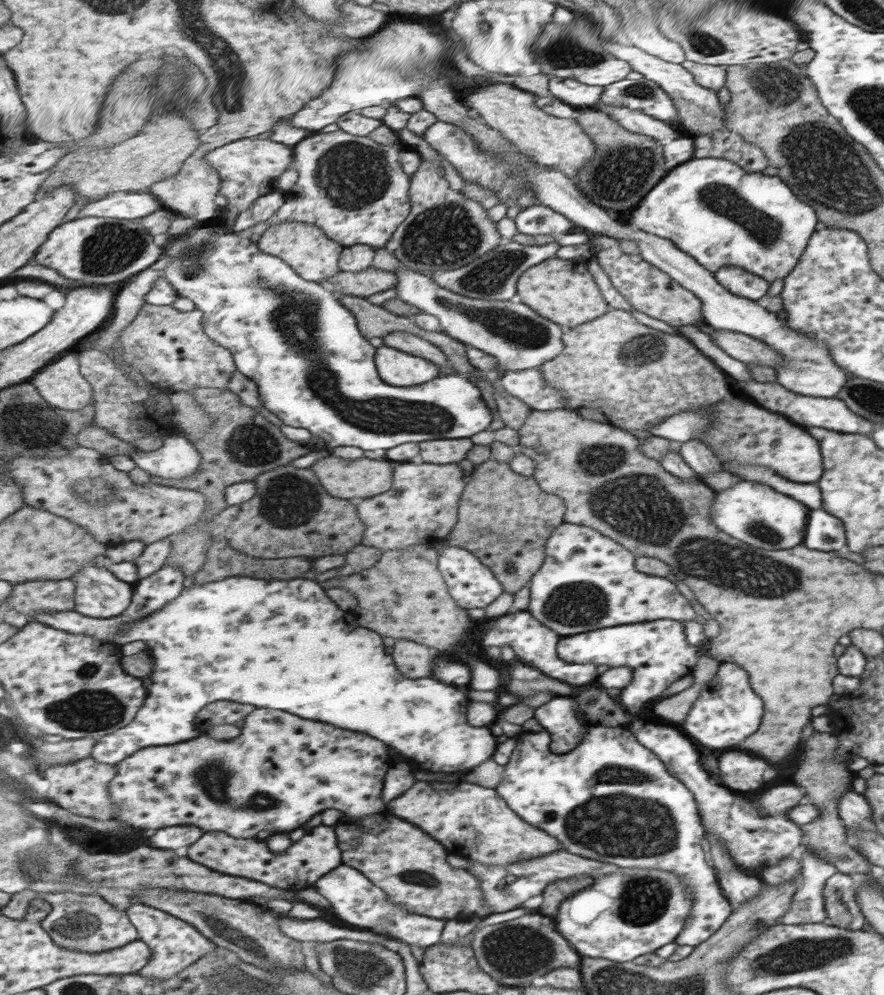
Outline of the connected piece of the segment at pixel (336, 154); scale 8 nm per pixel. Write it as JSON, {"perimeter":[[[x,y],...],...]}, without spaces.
{"perimeter":[[[343,129],[333,132],[314,132],[305,140],[294,146],[294,160],[300,177],[293,188],[284,191],[285,204],[274,217],[266,221],[266,229],[259,230],[259,236],[277,224],[285,222],[303,222],[319,226],[329,238],[344,247],[357,244],[367,245],[373,249],[382,248],[391,237],[391,233],[407,216],[411,204],[408,202],[408,190],[411,176],[404,173],[400,166],[401,148],[399,144],[380,145],[368,136],[353,136]]]}

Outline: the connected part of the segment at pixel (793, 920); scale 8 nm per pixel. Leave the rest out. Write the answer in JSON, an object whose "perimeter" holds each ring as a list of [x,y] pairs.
{"perimeter":[[[805,849],[799,860],[802,880],[796,886],[793,894],[790,910],[777,920],[781,924],[805,924],[825,923],[831,924],[823,908],[823,896],[821,889],[827,878],[837,873],[836,866],[823,859],[819,859],[815,853]]]}

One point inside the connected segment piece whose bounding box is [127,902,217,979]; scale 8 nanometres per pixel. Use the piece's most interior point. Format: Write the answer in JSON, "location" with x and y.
{"location":[176,944]}

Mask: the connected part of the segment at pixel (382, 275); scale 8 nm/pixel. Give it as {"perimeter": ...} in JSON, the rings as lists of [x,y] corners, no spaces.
{"perimeter":[[[370,266],[360,272],[341,271],[337,277],[329,279],[335,290],[345,296],[355,296],[365,299],[371,294],[381,293],[395,288],[396,274],[377,270]]]}

